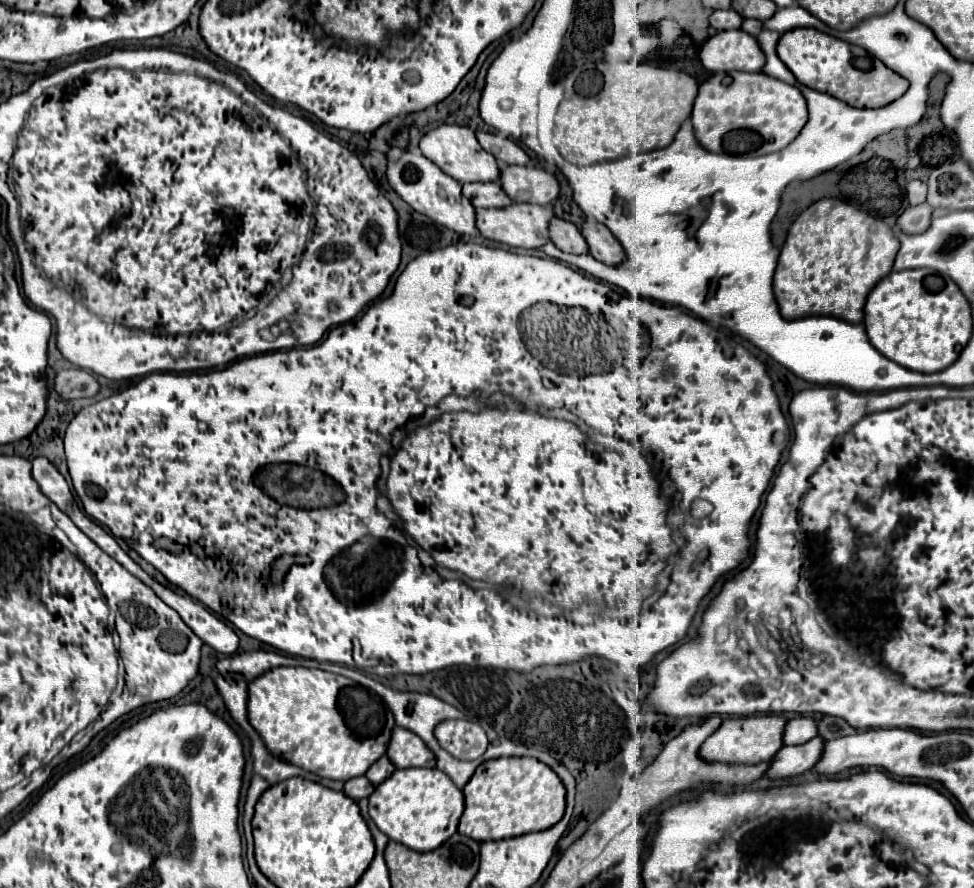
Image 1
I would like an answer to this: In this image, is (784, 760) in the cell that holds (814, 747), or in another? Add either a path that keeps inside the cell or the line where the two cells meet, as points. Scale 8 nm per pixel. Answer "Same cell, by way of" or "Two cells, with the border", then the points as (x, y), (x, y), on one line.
Same cell, by way of (804, 762)

